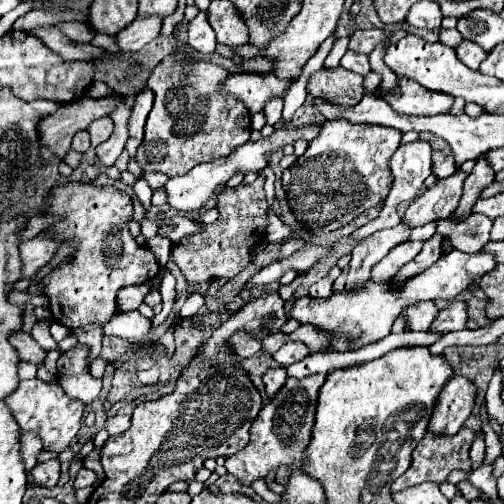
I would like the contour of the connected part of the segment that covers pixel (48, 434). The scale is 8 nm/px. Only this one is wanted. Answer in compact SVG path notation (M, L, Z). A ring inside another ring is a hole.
M37 377L29 379L29 381L19 381L17 389L5 397L5 403L11 409L17 425L19 425L19 433L33 431L37 437L41 437L43 449L53 451L53 453L61 453L69 447L71 439L77 435L77 431L81 427L81 417L85 413L85 403L71 399L63 391L59 381L45 383Z

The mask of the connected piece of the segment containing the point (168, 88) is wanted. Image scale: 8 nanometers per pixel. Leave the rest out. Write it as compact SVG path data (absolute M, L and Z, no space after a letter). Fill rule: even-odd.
M183 51L165 57L153 69L147 87L155 93L155 105L147 117L145 139L135 157L141 169L161 171L169 177L185 175L195 165L225 157L249 141L251 117L247 107L231 95L217 93L219 81L227 75L227 69L187 57ZM189 59L195 61L191 69L183 65Z

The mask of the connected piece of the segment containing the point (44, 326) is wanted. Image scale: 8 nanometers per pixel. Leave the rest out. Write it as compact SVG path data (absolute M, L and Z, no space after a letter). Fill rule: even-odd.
M37 319L35 325L33 325L33 329L31 329L33 339L35 339L35 341L39 343L39 347L43 347L45 351L57 349L57 343L53 341L53 337L51 337L51 333L49 333L51 323L53 323L53 319Z

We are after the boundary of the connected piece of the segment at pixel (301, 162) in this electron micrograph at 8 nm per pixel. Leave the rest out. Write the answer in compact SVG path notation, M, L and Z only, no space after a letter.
M327 121L305 155L283 171L283 189L293 217L309 233L331 233L349 225L363 211L379 205L391 189L389 159L401 145L401 131L377 125Z

